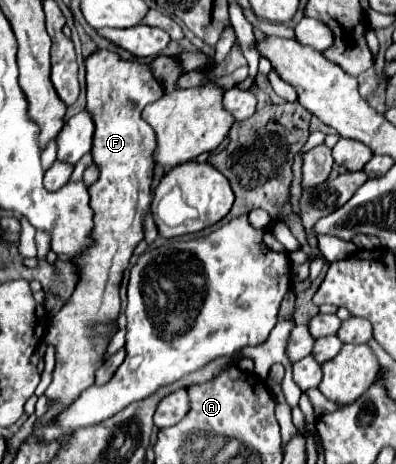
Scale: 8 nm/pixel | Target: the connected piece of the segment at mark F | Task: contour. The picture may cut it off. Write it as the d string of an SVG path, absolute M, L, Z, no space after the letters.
M96 50L92 56L86 58L86 112L90 112L92 120L94 120L94 146L92 146L92 156L94 156L94 164L100 170L100 178L88 188L90 192L90 206L94 210L94 230L92 230L92 238L96 240L96 244L86 252L86 256L82 256L80 264L82 264L82 278L78 280L78 286L72 294L72 298L64 304L62 310L58 310L52 318L50 324L46 328L46 336L44 340L54 344L56 348L56 368L52 374L52 384L46 390L46 396L54 400L52 408L36 422L36 424L46 424L48 420L52 420L62 408L66 408L82 390L86 390L88 386L94 384L94 372L100 366L102 354L108 346L106 340L88 340L86 338L86 324L96 324L96 322L114 322L118 318L120 312L120 296L118 296L118 286L122 280L122 272L126 270L132 250L136 248L136 244L144 238L142 234L142 222L150 208L152 202L152 170L154 170L154 160L152 160L152 152L154 152L154 130L140 118L144 106L156 102L158 98L162 98L162 90L156 82L156 78L152 76L150 68L144 62L126 62L122 60L118 54L108 52L108 50Z

